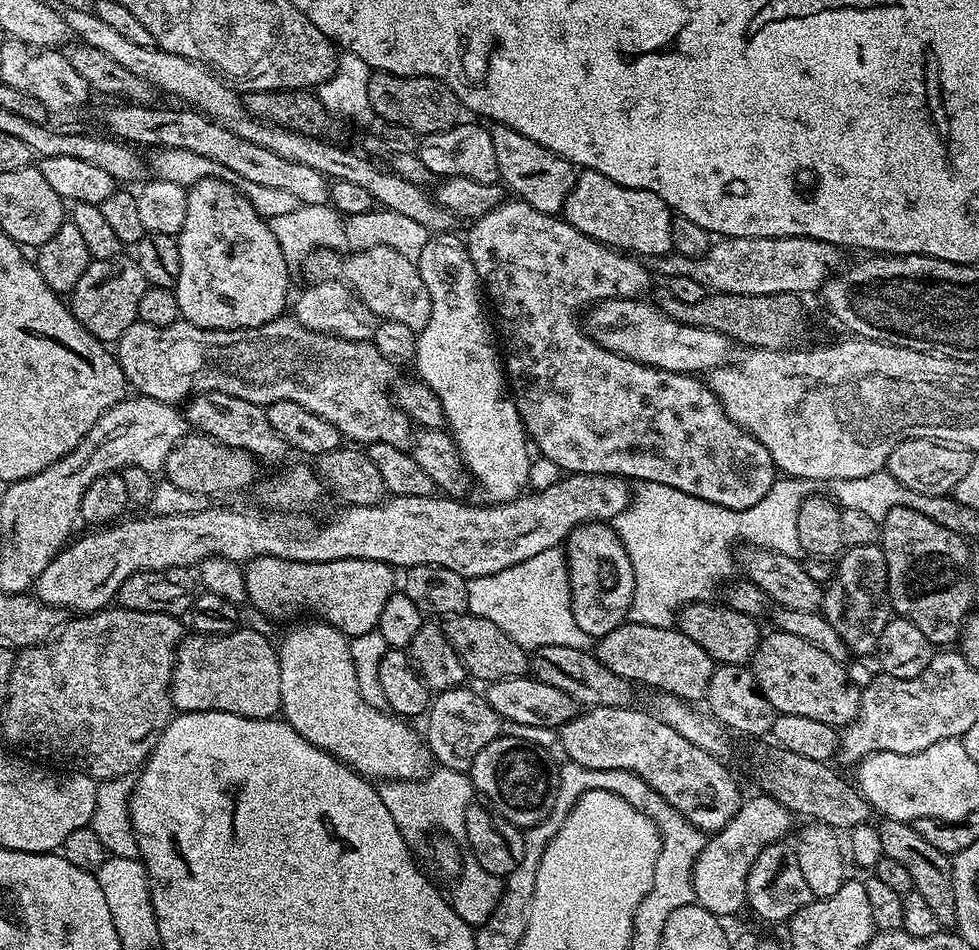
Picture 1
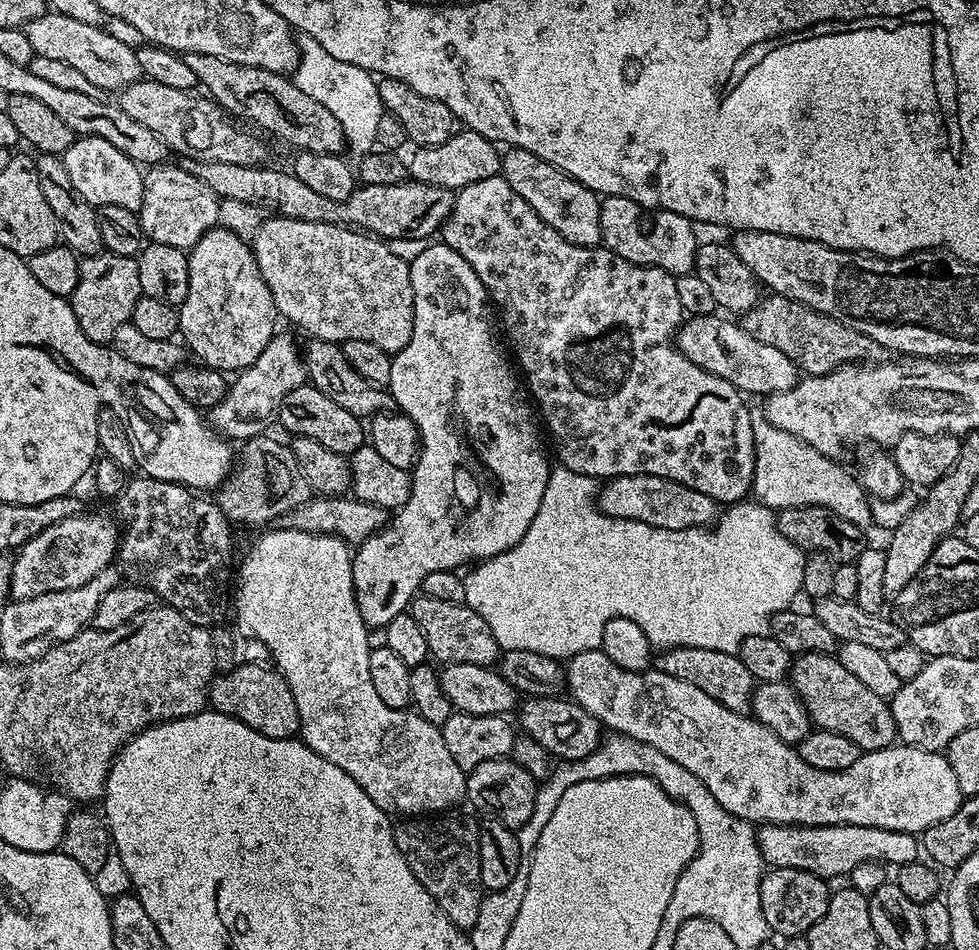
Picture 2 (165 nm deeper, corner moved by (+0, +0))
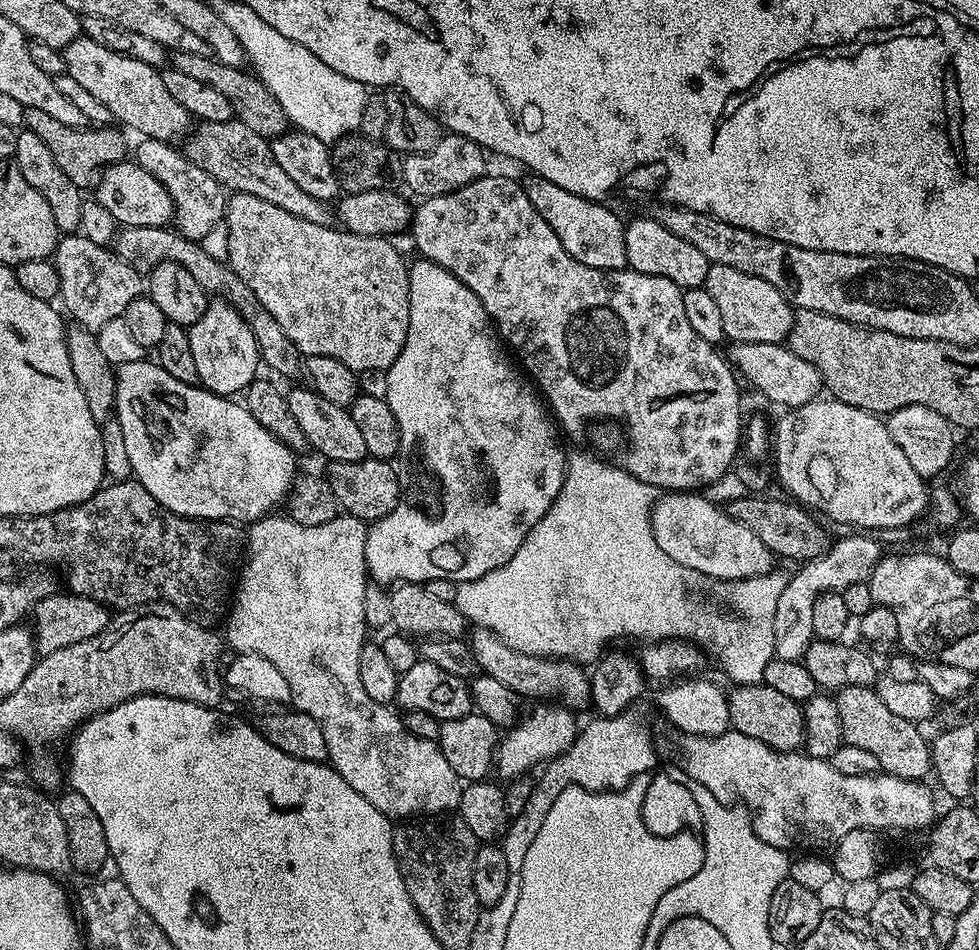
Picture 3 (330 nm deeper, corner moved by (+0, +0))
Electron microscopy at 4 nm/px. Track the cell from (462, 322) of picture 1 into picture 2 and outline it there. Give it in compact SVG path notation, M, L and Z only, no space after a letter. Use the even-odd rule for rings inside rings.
M437 242L437 244L429 243L421 252L415 253L411 257L408 269L414 290L414 330L408 345L401 352L392 356L392 369L387 387L392 393L395 405L398 408L400 406L399 411L403 415L409 416L420 431L420 455L410 472L412 493L399 511L397 515L399 517L393 524L391 521L379 532L363 541L355 549L352 558L352 585L356 591L356 601L364 623L372 630L383 630L390 622L390 618L398 618L398 614L402 614L411 605L414 597L421 591L426 574L434 574L434 570L446 570L447 572L460 570L463 564L471 565L473 562L483 562L514 547L526 534L530 522L534 522L534 514L538 514L538 506L542 502L542 494L546 490L550 471L550 463L548 464L543 450L540 449L540 440L536 437L535 426L532 425L533 405L522 387L521 377L518 375L509 353L502 347L501 337L498 332L498 337L496 337L496 332L492 329L494 312L490 307L488 291L486 286L482 286L478 274L474 274L470 262L466 262L466 258L462 258L462 254L458 254L458 250L454 250L450 245Z

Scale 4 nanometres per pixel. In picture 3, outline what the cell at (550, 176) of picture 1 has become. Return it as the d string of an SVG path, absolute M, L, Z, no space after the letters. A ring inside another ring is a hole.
M535 174L527 178L529 180L523 181L526 198L530 198L534 210L538 210L542 218L546 218L550 230L558 234L558 242L566 246L566 254L570 254L570 258L578 258L582 266L594 266L598 270L618 270L628 267L624 233L626 224L608 209L607 203L570 194L570 190L562 190L562 186L554 186L554 182Z

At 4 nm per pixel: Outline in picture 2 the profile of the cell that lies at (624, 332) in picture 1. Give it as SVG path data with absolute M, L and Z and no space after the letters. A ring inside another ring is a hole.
M720 314L688 316L678 329L680 351L694 366L730 382L741 394L753 392L767 398L776 392L790 391L798 379L796 363L786 358L782 350L774 350L774 346L766 346L766 342L758 342L758 338L750 338L744 327L732 320L735 319Z

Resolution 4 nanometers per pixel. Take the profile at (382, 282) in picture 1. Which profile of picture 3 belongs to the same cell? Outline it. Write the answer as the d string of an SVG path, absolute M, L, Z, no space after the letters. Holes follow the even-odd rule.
M241 192L227 197L226 223L227 263L248 284L248 291L256 295L256 300L274 314L286 338L305 357L338 358L357 374L383 373L398 358L410 326L410 282L409 265L406 260L404 264L391 239L345 232L336 226L318 226L278 210L274 202Z

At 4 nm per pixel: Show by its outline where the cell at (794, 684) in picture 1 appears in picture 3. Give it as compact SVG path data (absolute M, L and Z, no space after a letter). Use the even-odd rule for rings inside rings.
M850 686L839 689L834 696L838 708L838 722L842 722L844 743L859 746L874 754L880 763L880 771L907 780L923 781L931 771L931 749L926 736L917 725L900 718L887 707L875 687Z

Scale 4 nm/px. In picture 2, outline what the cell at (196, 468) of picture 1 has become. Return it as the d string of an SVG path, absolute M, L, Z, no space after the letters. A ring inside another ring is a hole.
M269 434L252 436L243 441L241 452L228 477L220 484L214 499L229 521L242 524L266 524L279 516L287 517L307 500L313 499L312 487L306 482L291 447Z

